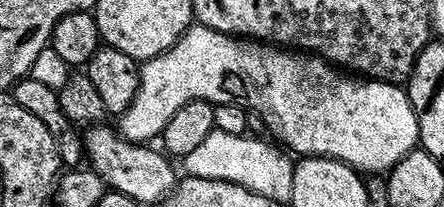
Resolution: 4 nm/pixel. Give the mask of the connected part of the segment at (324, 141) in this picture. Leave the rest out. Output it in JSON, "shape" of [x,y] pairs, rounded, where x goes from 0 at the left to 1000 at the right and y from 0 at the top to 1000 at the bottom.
{"shape":[[[464,126],[423,135],[394,227],[320,314],[318,420],[300,517],[275,565],[275,652],[297,696],[329,700],[356,638],[360,652],[374,623],[376,594],[410,522],[432,493],[464,493],[477,512],[520,512],[536,493],[568,546],[581,546],[595,575],[599,633],[619,652],[617,671],[658,739],[676,734],[671,749],[682,763],[761,773],[811,841],[878,836],[896,816],[908,768],[948,696],[944,541],[932,522],[937,507],[928,469],[905,420],[860,406],[856,386],[802,377],[775,357],[761,324],[714,271],[676,261],[664,242],[631,242],[554,184],[523,184]]]}

